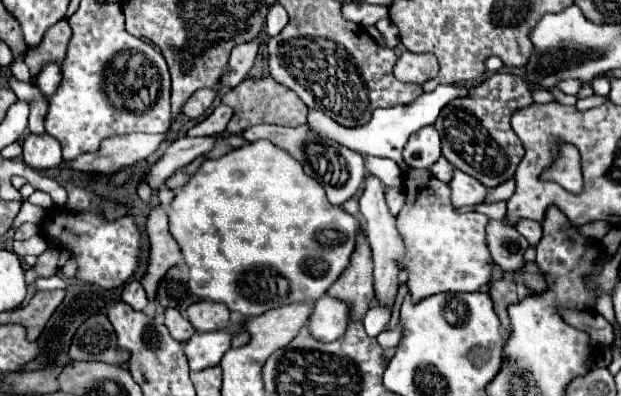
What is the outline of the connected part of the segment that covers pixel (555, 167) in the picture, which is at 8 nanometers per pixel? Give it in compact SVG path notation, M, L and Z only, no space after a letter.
M558 143L554 161L540 173L540 181L554 181L570 193L580 193L584 179L578 149L572 143Z

